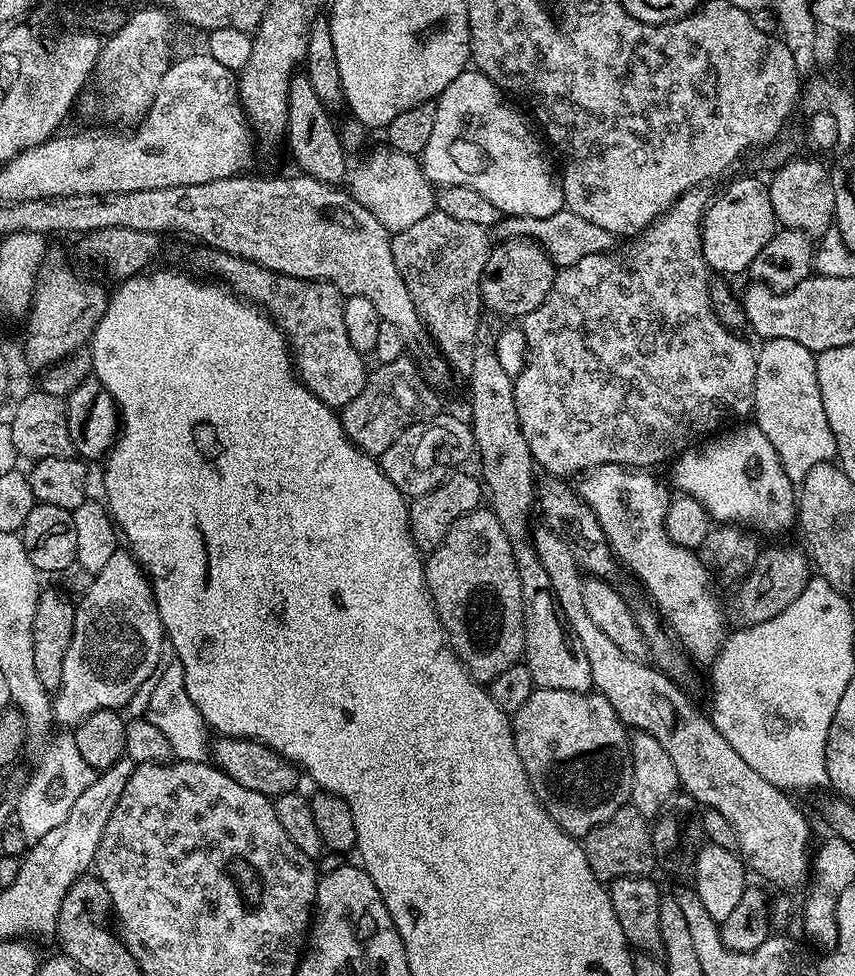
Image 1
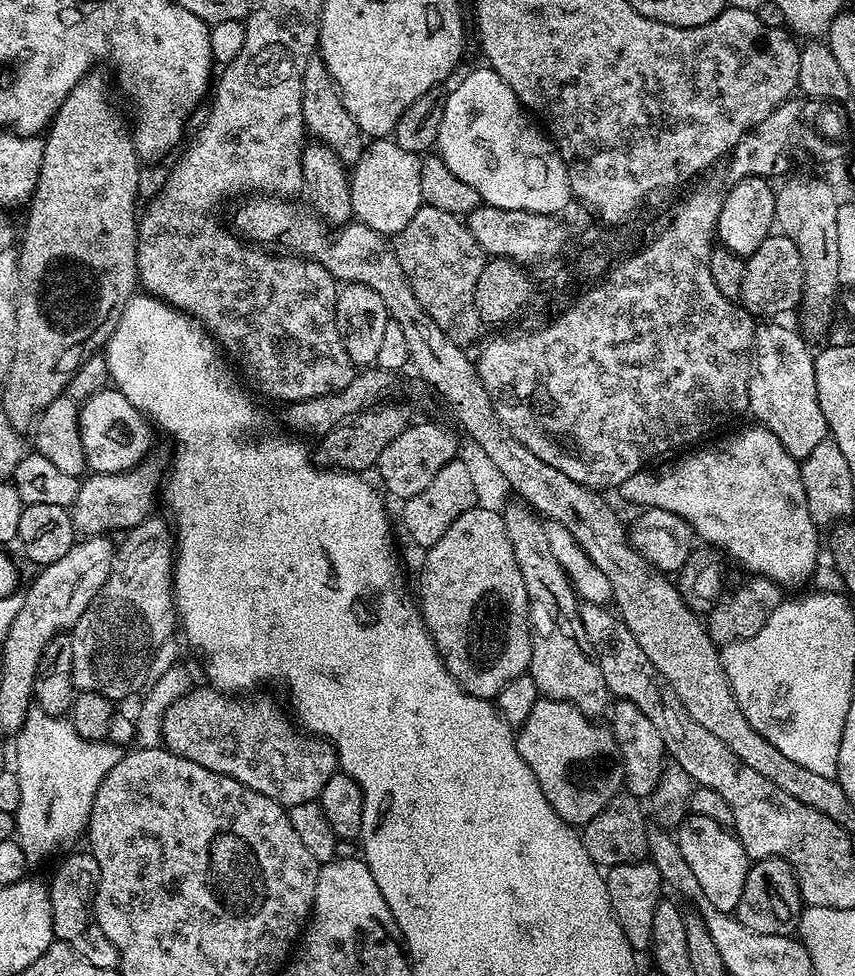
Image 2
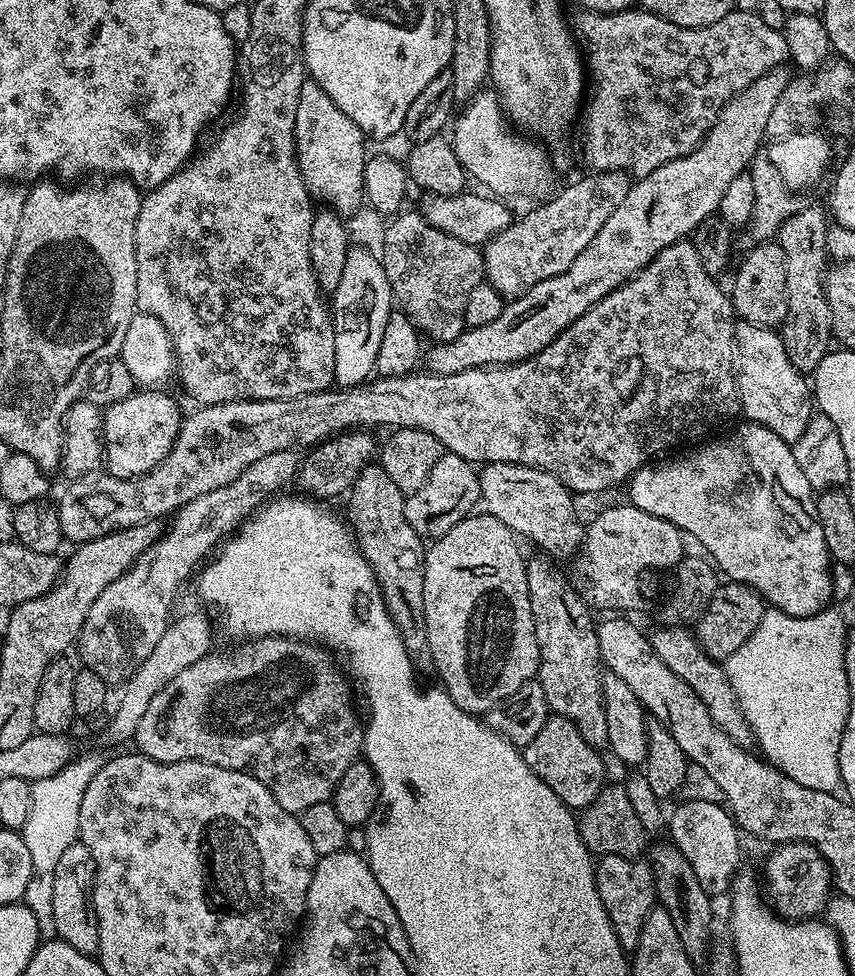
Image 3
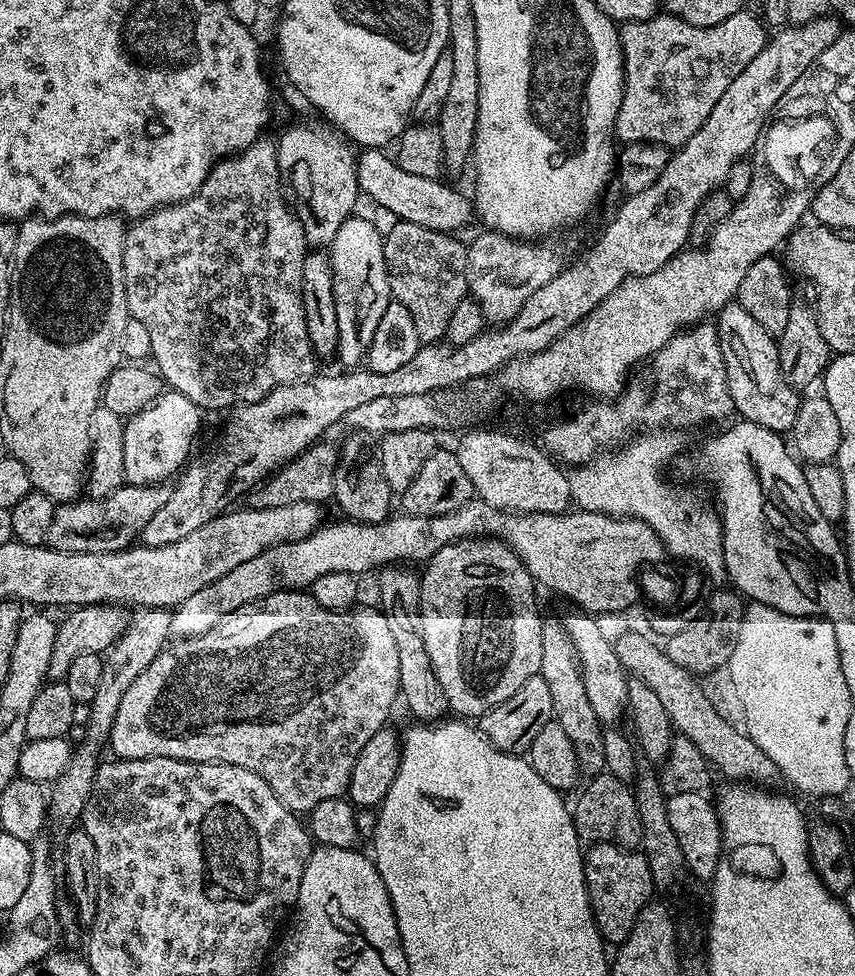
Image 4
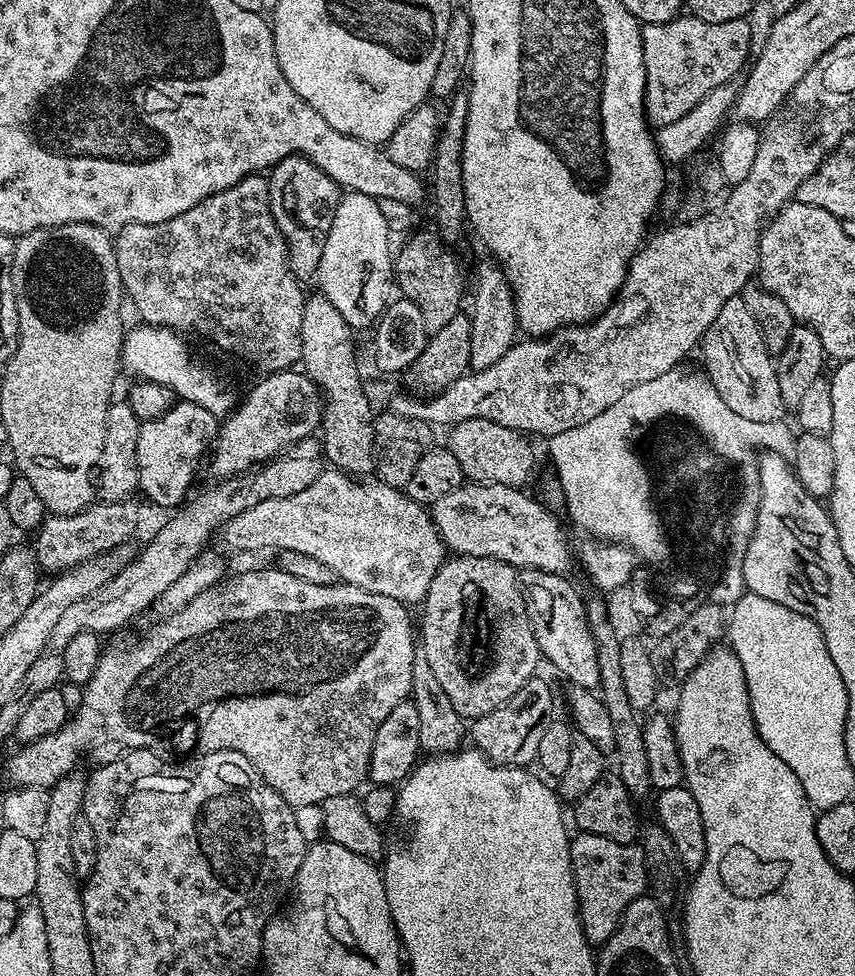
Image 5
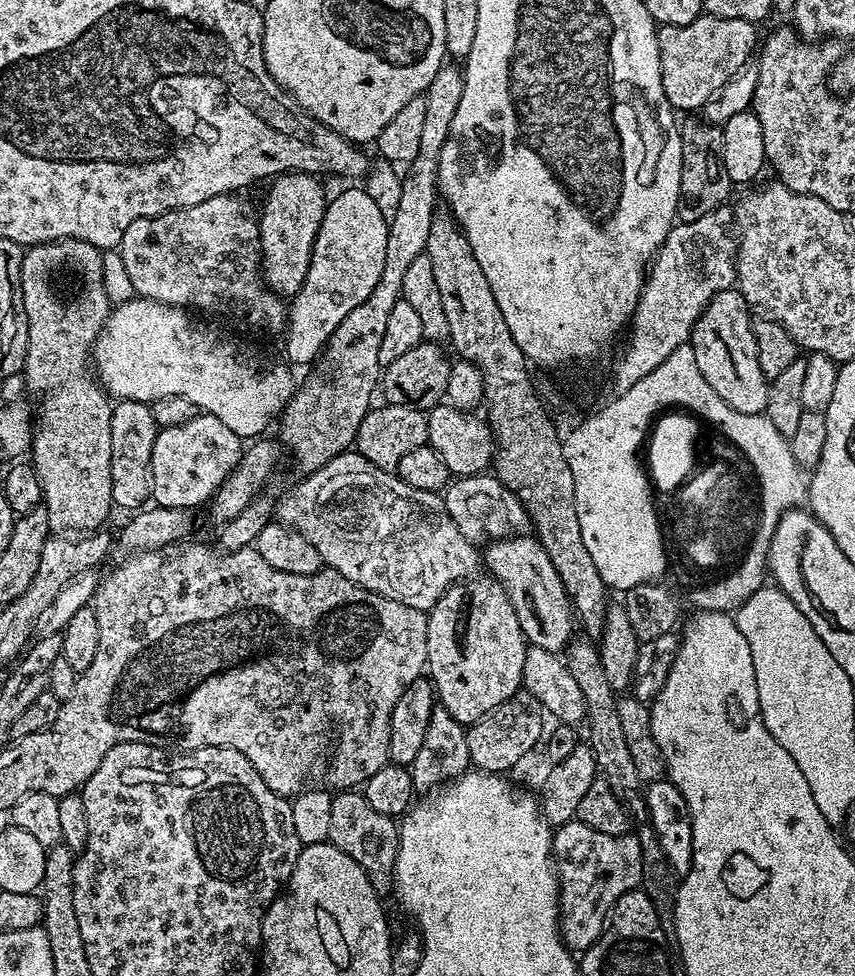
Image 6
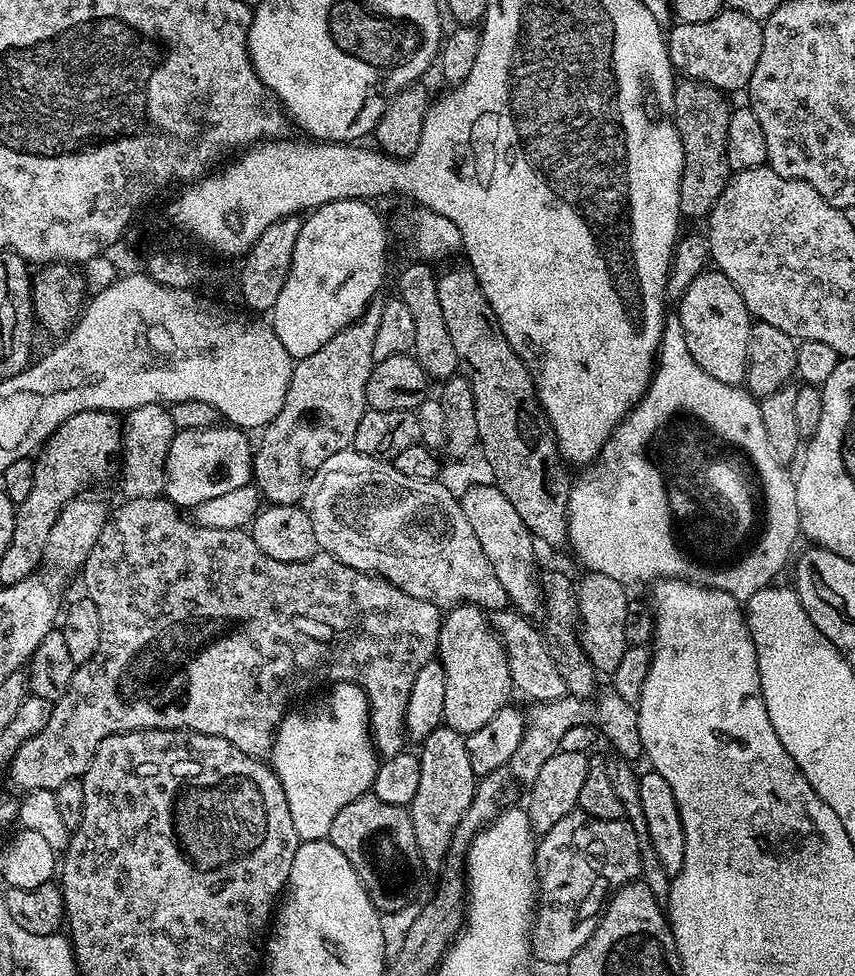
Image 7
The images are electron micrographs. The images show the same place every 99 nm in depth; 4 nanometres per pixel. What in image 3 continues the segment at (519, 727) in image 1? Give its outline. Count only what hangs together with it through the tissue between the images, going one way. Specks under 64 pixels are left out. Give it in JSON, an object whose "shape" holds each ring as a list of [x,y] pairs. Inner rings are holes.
{"shape":[[[549,715],[546,726],[538,730],[534,742],[527,744],[522,751],[526,766],[530,766],[530,770],[534,770],[534,774],[538,774],[538,778],[546,782],[546,786],[550,786],[550,790],[554,790],[554,794],[558,794],[568,808],[588,808],[606,786],[601,749],[590,746],[590,742],[578,734],[574,722],[564,716]]]}

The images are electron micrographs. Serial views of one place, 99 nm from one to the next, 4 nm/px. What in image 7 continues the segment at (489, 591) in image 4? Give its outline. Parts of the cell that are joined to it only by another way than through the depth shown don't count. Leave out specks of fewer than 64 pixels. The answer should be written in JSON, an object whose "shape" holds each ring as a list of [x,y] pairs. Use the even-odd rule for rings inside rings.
{"shape":[[[458,604],[443,613],[440,621],[438,659],[446,674],[444,724],[459,732],[461,736],[474,734],[474,730],[479,730],[489,718],[494,718],[494,714],[498,714],[498,710],[502,710],[509,703],[508,695],[513,695],[514,689],[508,665],[508,649],[492,631],[485,609],[479,608],[477,604]]]}

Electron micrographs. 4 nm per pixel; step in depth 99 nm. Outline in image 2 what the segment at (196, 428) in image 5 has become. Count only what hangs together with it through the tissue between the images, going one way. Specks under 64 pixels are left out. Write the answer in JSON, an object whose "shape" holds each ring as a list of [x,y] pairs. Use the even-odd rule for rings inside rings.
{"shape":[[[115,386],[98,390],[80,404],[82,450],[86,454],[89,473],[131,472],[153,451],[152,432],[154,428],[148,417],[138,411],[134,402],[130,402],[130,398],[122,395]]]}

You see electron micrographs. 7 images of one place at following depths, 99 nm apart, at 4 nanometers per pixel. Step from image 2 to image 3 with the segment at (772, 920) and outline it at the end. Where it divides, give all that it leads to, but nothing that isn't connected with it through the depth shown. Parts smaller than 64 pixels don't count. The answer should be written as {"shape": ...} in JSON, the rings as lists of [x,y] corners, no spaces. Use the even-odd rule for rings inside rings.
{"shape":[[[801,840],[781,844],[771,850],[773,852],[764,864],[764,880],[762,876],[767,903],[777,916],[789,922],[819,917],[834,895],[832,867],[826,862],[826,858],[822,858],[814,845]]]}

